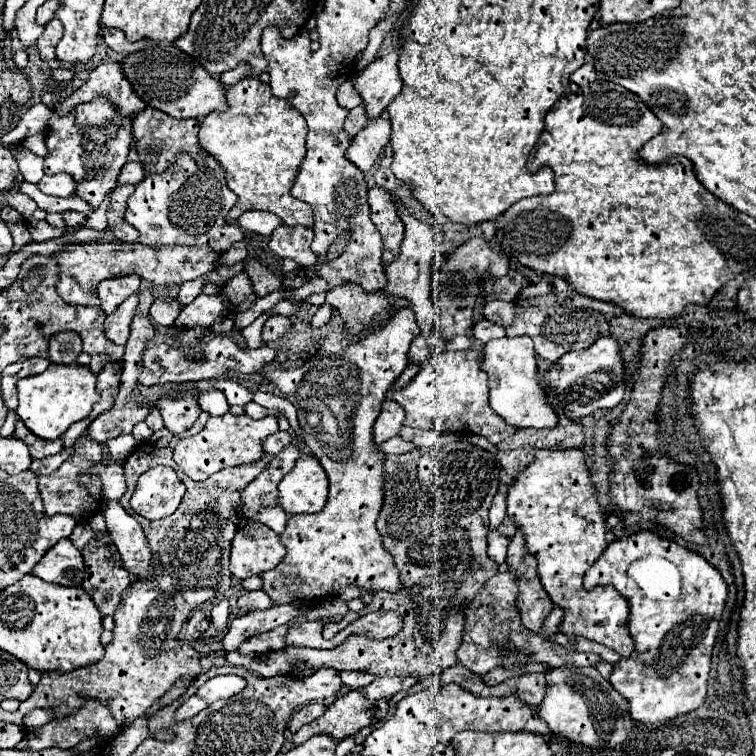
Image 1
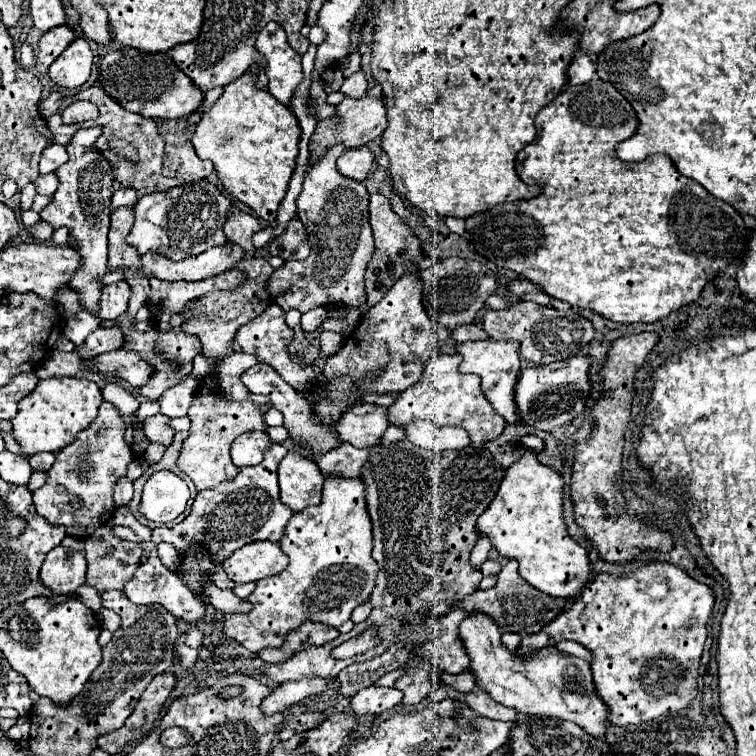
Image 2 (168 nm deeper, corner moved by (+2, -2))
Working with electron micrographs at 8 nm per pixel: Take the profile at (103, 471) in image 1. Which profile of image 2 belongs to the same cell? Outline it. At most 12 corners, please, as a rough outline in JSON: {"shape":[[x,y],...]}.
{"shape":[[127,476],[115,484],[115,504],[133,498],[133,482]]}

